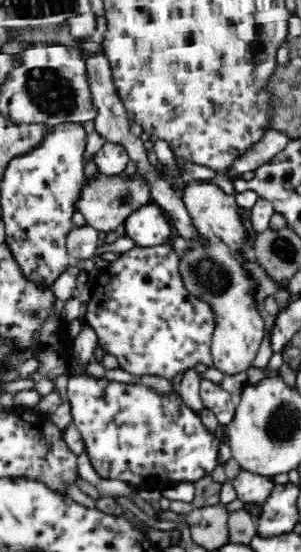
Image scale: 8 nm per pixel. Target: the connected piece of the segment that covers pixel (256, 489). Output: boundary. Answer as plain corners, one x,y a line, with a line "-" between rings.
241,469
238,475
230,481
235,487
237,498
248,503
262,505
272,491
273,482
269,477
258,475

